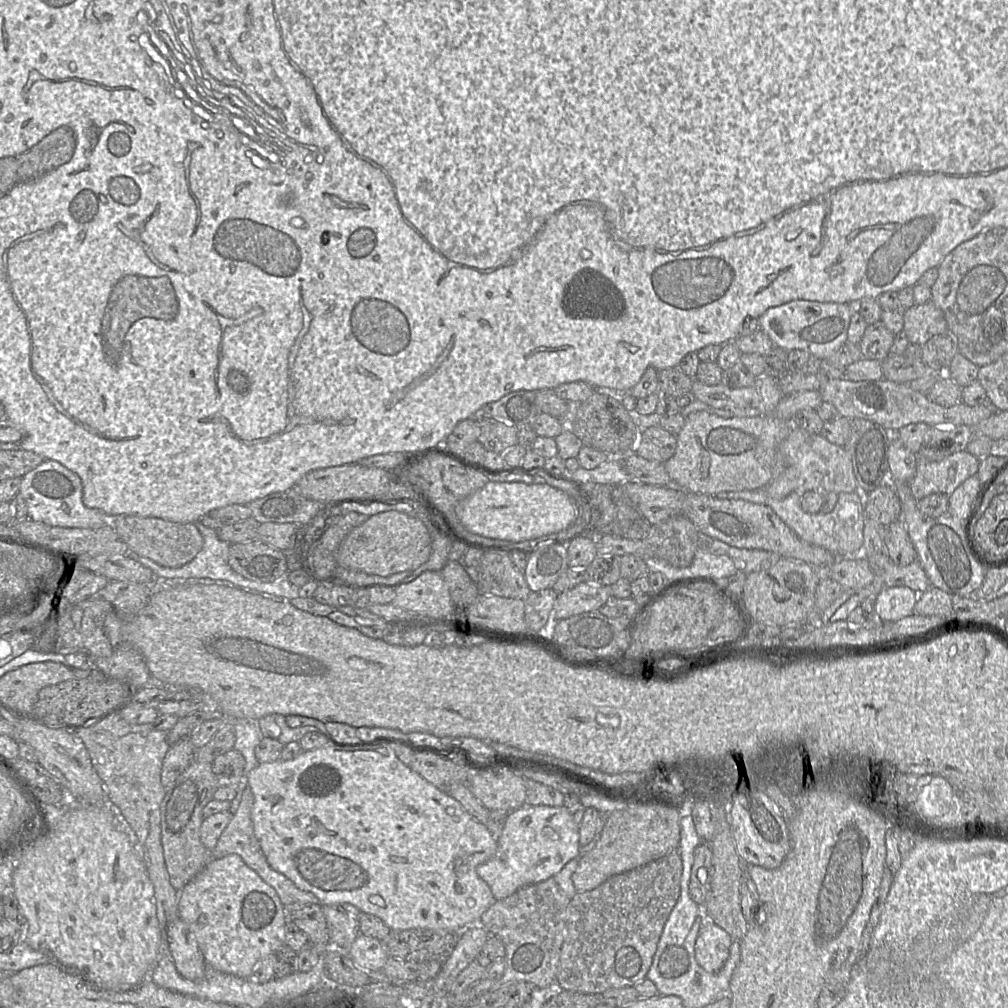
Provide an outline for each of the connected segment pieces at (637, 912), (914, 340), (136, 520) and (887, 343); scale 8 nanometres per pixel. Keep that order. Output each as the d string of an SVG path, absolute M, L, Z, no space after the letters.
M679 849L639 868L614 875L598 887L577 892L566 912L556 988L583 993L603 993L611 988L634 987L646 979L665 922L680 894L682 860Z
M931 299L903 309L903 319L902 332L911 344L923 346L933 336L948 333L944 313Z
M134 515L109 516L110 524L130 550L157 564L177 568L192 561L203 547L203 537L193 523L175 523L154 517Z
M880 320L868 325L859 343L861 359L884 360L890 353L894 338L895 334Z

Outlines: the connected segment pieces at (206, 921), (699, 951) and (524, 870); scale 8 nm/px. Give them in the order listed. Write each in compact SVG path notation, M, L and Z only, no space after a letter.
M237 854L209 859L202 870L178 892L178 916L196 940L205 965L239 978L249 978L261 959L285 945L282 930L288 917L278 894Z
M714 922L702 925L695 943L698 964L709 973L717 973L725 964L732 943L731 936Z
M523 805L509 812L497 837L495 855L476 868L496 900L522 887L547 880L573 858L580 856L579 825L565 806Z

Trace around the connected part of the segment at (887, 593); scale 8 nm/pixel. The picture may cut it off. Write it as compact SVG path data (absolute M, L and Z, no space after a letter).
M908 587L883 588L876 596L875 613L882 621L896 621L912 615L918 593Z

